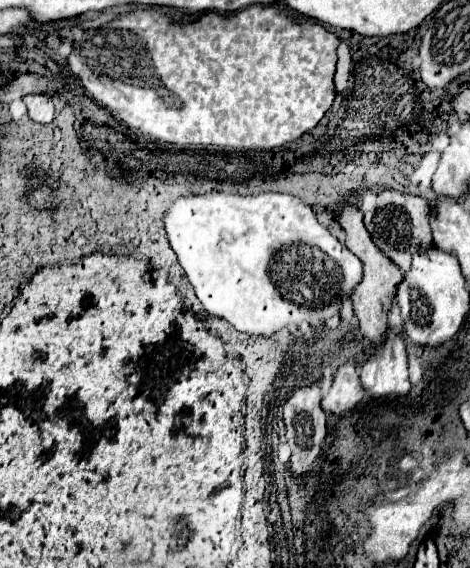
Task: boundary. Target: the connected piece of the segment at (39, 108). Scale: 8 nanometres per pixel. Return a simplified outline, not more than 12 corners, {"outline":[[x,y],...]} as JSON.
{"outline":[[26,95],[30,119],[50,123],[54,103],[46,95]]}

